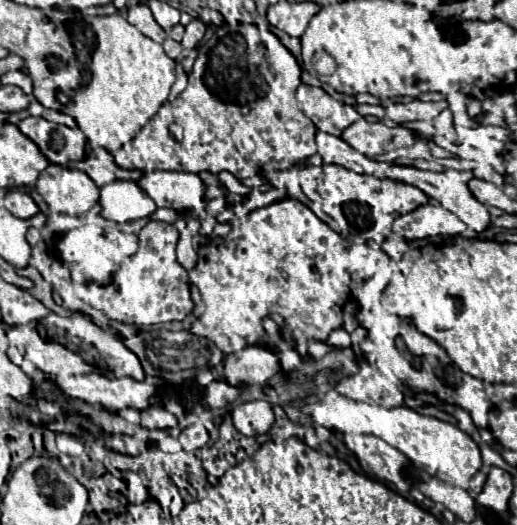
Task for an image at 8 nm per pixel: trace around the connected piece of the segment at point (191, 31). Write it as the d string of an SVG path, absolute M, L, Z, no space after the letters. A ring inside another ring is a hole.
M192 19L190 25L186 27L186 33L184 33L184 39L182 39L182 47L188 49L188 51L194 49L198 45L198 41L204 37L204 33L206 33L206 25L196 21L196 19Z

